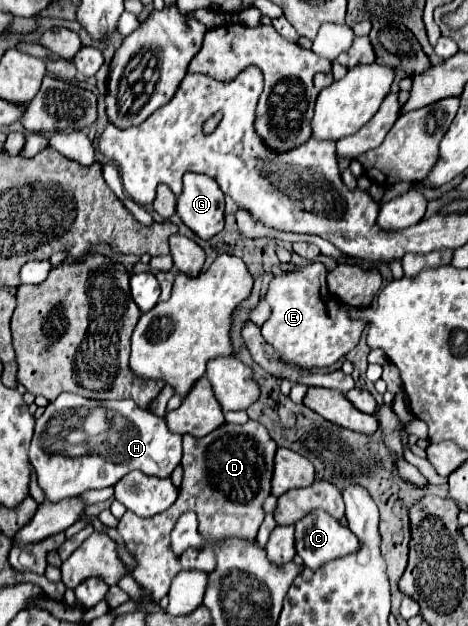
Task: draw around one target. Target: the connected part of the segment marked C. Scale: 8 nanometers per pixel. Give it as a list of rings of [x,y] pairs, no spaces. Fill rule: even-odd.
[[[313,511],[295,523],[295,547],[305,567],[317,571],[327,561],[355,553],[361,541],[325,511]]]

